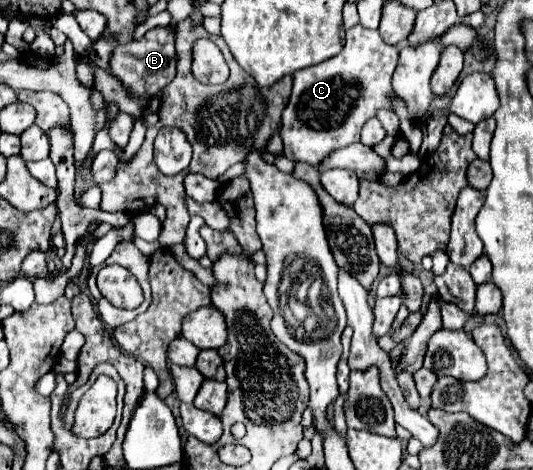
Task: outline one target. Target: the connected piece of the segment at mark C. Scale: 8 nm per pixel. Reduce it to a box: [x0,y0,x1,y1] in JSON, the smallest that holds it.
[281,25,399,165]

